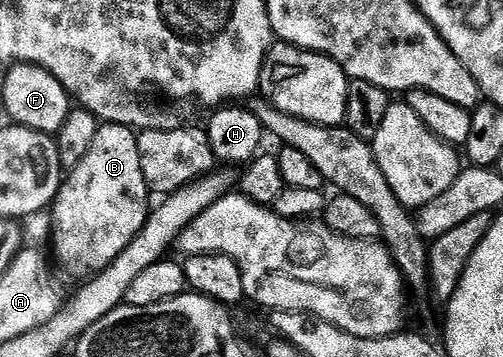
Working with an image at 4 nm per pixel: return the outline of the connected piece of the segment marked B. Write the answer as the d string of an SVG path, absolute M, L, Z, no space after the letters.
M106 124L99 125L95 139L92 140L91 146L88 148L87 154L76 164L74 169L63 177L62 186L58 189L58 194L54 197L50 214L50 234L54 237L54 258L77 280L86 280L91 276L103 270L105 266L110 266L116 260L116 256L120 256L120 252L124 252L124 248L128 248L128 244L132 241L139 232L142 231L142 226L152 209L152 193L149 187L146 186L144 172L140 168L140 148L138 147L138 134L133 129L124 125Z

